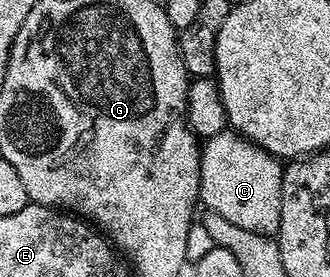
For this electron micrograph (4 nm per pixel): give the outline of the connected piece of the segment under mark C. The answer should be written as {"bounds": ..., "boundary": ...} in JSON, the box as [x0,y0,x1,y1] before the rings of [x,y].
{"bounds":[200,130,284,237],"boundary":[[[225,130],[207,137],[200,150],[200,199],[205,209],[222,214],[227,221],[243,230],[253,231],[264,237],[275,237],[280,231],[282,214],[282,178],[284,169],[281,161],[266,150],[233,132]]]}

